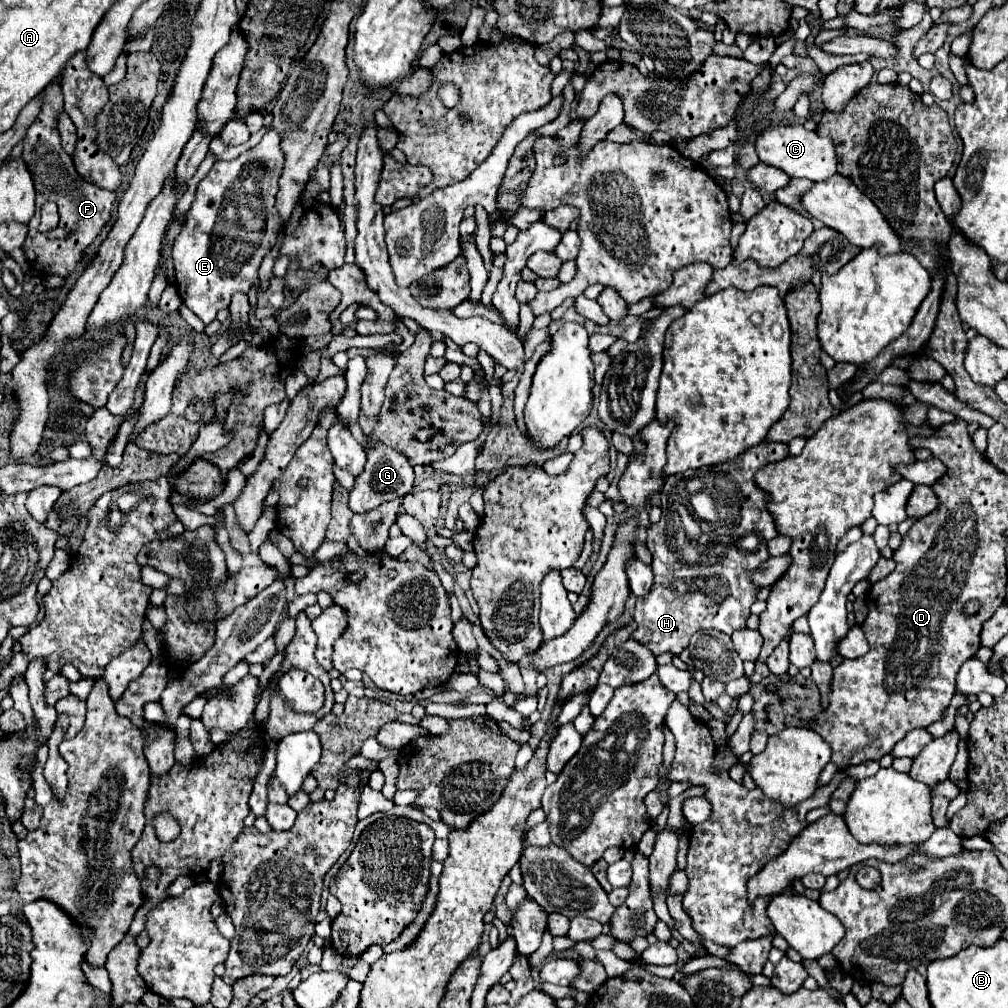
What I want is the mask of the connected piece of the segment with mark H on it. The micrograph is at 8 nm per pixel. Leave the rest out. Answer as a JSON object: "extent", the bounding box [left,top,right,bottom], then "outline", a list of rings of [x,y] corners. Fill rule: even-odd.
{"extent":[633,442,788,655],"outline":[[[762,442],[757,447],[747,449],[745,453],[741,453],[737,459],[732,461],[733,469],[741,469],[741,473],[729,473],[729,469],[717,469],[717,471],[725,473],[725,477],[729,479],[729,485],[735,485],[735,491],[737,491],[735,495],[731,495],[731,491],[733,491],[731,487],[727,489],[727,487],[721,487],[719,483],[715,483],[715,491],[717,491],[715,493],[715,503],[717,503],[719,519],[723,523],[727,523],[727,521],[733,523],[733,545],[731,545],[731,537],[729,537],[729,543],[723,543],[721,553],[717,553],[717,549],[707,547],[707,543],[703,543],[703,539],[687,541],[685,531],[679,525],[679,517],[675,517],[673,513],[669,515],[667,509],[663,511],[661,519],[647,529],[647,547],[653,555],[651,569],[653,569],[655,581],[653,581],[651,591],[645,597],[637,597],[637,605],[635,605],[637,629],[633,631],[633,639],[647,645],[653,655],[661,655],[661,653],[681,655],[681,651],[687,649],[691,635],[699,629],[717,629],[717,631],[723,631],[727,635],[731,635],[737,629],[745,629],[745,621],[749,617],[749,607],[755,603],[755,595],[759,591],[757,587],[753,587],[753,581],[749,581],[749,577],[751,577],[753,569],[757,569],[757,565],[761,565],[767,559],[765,545],[767,545],[769,539],[773,539],[777,535],[773,517],[765,509],[769,497],[761,489],[757,489],[757,485],[753,483],[753,475],[755,475],[755,471],[759,470],[759,467],[780,461],[784,459],[784,456],[788,456],[788,444]],[[699,547],[705,547],[705,555],[699,555]],[[675,579],[689,581],[689,591],[687,593],[677,593],[675,585],[673,585]]]}

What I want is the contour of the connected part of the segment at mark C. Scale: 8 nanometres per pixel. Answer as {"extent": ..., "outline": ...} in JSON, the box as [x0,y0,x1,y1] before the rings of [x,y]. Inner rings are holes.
{"extent":[755,125,837,181],"outline":[[[773,125],[767,127],[755,143],[759,161],[781,169],[789,177],[803,177],[809,181],[825,181],[837,173],[837,157],[829,139],[807,131],[803,125]]]}

